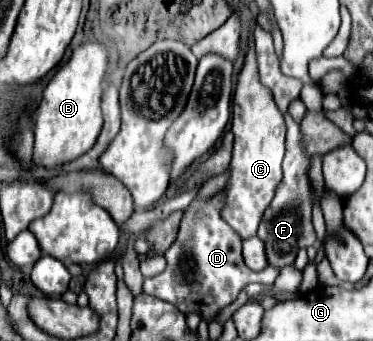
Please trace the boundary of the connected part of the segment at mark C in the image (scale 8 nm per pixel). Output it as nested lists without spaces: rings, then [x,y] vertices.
[[[250,37],[250,51],[246,55],[244,69],[238,75],[238,87],[234,93],[234,109],[232,109],[232,131],[234,131],[234,151],[230,161],[230,179],[226,183],[224,195],[224,207],[222,207],[222,219],[244,239],[254,237],[258,231],[258,225],[262,221],[262,215],[266,207],[270,205],[270,199],[274,199],[274,191],[278,183],[282,181],[282,159],[284,159],[284,145],[286,145],[286,125],[284,117],[278,111],[276,103],[272,101],[270,91],[260,85],[258,81],[258,69],[256,69],[256,57],[252,49],[252,37]]]

